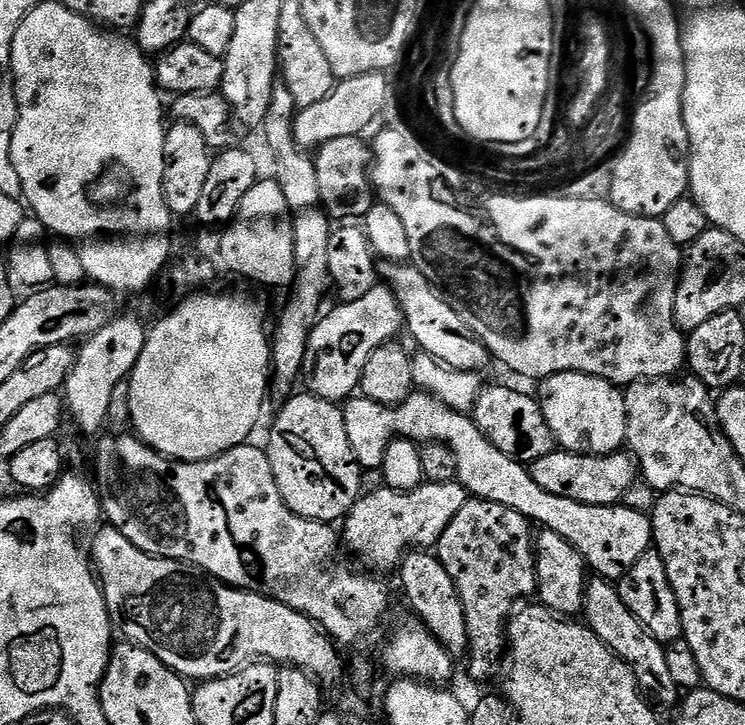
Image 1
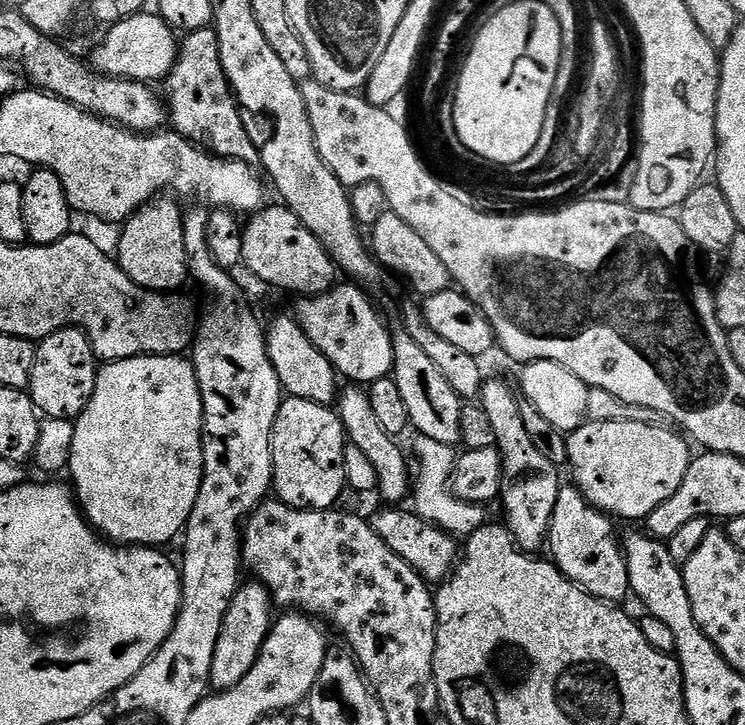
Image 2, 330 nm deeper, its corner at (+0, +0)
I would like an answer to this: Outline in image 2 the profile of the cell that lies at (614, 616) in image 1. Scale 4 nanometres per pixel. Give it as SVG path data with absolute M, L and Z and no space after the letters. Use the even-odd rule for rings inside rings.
M575 486L561 487L550 518L546 548L552 551L550 559L566 579L605 604L620 606L624 599L629 599L632 587L622 540L619 535L616 537L612 524L613 517L595 508Z

